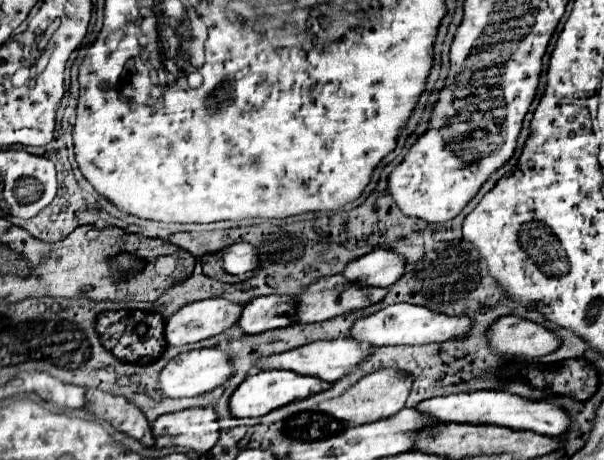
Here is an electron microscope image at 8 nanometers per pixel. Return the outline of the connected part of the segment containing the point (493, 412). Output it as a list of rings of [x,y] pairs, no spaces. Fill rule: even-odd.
[[[495,389],[431,397],[429,401],[417,403],[415,409],[441,423],[451,421],[451,423],[471,423],[471,425],[499,425],[499,427],[509,427],[515,431],[533,431],[539,435],[549,435],[549,437],[557,437],[565,433],[565,429],[569,427],[569,417],[561,407],[549,405],[543,401],[523,399],[519,395],[513,395],[507,391],[495,391]]]

